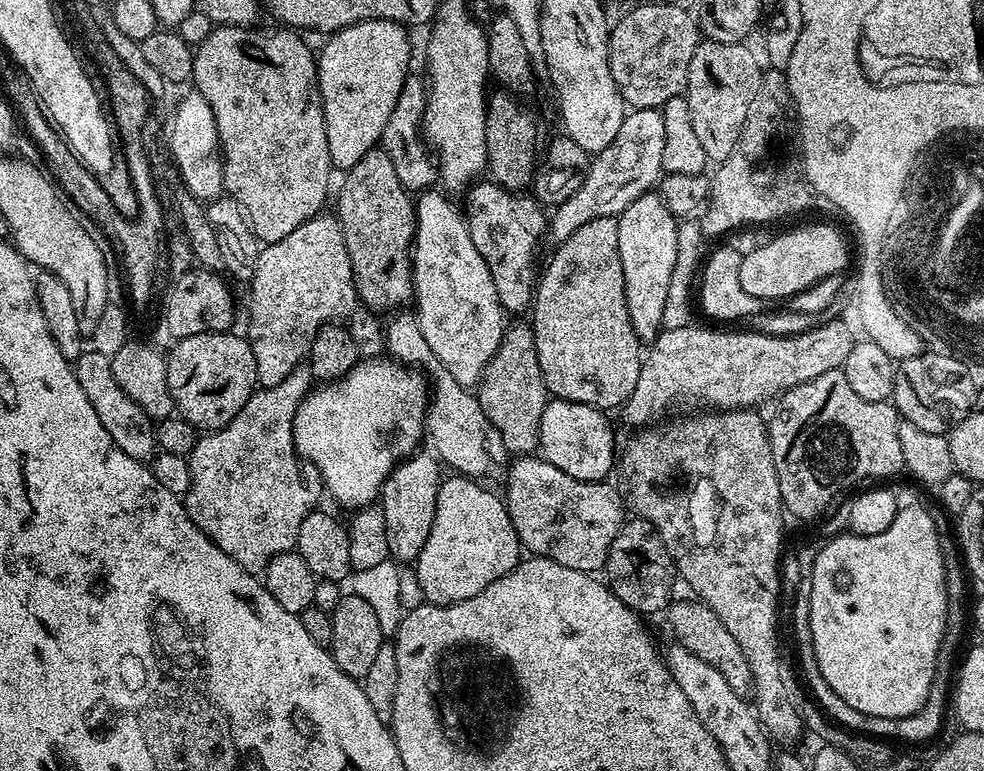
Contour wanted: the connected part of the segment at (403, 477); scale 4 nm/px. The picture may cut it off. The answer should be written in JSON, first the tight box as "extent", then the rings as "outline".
{"extent":[378,450,442,562],"outline":[[[417,450],[408,459],[401,460],[386,478],[378,497],[378,508],[384,516],[388,555],[393,561],[414,562],[420,557],[422,546],[426,546],[430,526],[434,526],[434,510],[442,479],[440,468],[441,461],[431,451]]]}

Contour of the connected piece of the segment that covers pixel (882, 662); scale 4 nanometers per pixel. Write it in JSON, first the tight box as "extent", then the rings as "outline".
{"extent":[807,504,948,718],"outline":[[[912,504],[909,508],[901,507],[890,528],[882,534],[859,536],[853,534],[833,535],[829,544],[819,549],[816,561],[810,573],[812,588],[807,589],[810,602],[810,630],[814,641],[814,654],[818,662],[818,670],[822,670],[822,678],[854,710],[862,714],[870,714],[878,718],[906,718],[912,716],[924,705],[932,689],[932,679],[936,673],[936,661],[941,659],[944,642],[944,627],[948,621],[948,581],[944,575],[944,563],[940,553],[940,532],[936,528],[936,520],[924,508]]]}

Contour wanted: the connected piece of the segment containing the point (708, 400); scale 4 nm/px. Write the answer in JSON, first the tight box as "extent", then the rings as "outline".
{"extent":[622,320,854,420],"outline":[[[832,320],[829,324],[817,323],[807,330],[797,331],[789,336],[767,336],[764,333],[744,330],[744,332],[719,332],[716,328],[696,328],[689,326],[670,330],[664,328],[640,361],[638,382],[632,391],[632,398],[623,405],[622,413],[628,420],[636,420],[643,412],[648,412],[652,404],[705,404],[708,410],[752,410],[767,396],[775,397],[802,382],[818,378],[830,370],[843,365],[846,354],[850,354],[854,335],[844,324]]]}

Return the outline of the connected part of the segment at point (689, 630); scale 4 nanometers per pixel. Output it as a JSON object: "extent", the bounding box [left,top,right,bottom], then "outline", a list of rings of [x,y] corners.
{"extent":[666,599,753,697],"outline":[[[695,599],[676,600],[669,603],[666,609],[668,624],[672,627],[675,639],[686,650],[698,654],[704,662],[710,662],[714,670],[718,670],[730,682],[732,689],[740,696],[747,697],[753,691],[752,671],[750,662],[746,662],[746,654],[742,654],[742,648],[738,646],[738,640],[726,626],[722,626],[720,619],[714,614],[714,610],[703,602],[697,602]]]}

